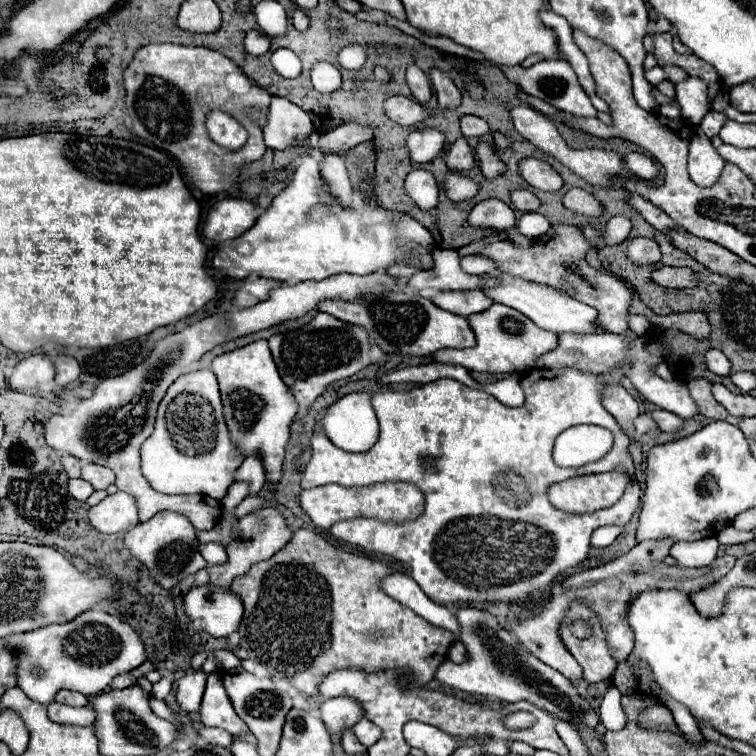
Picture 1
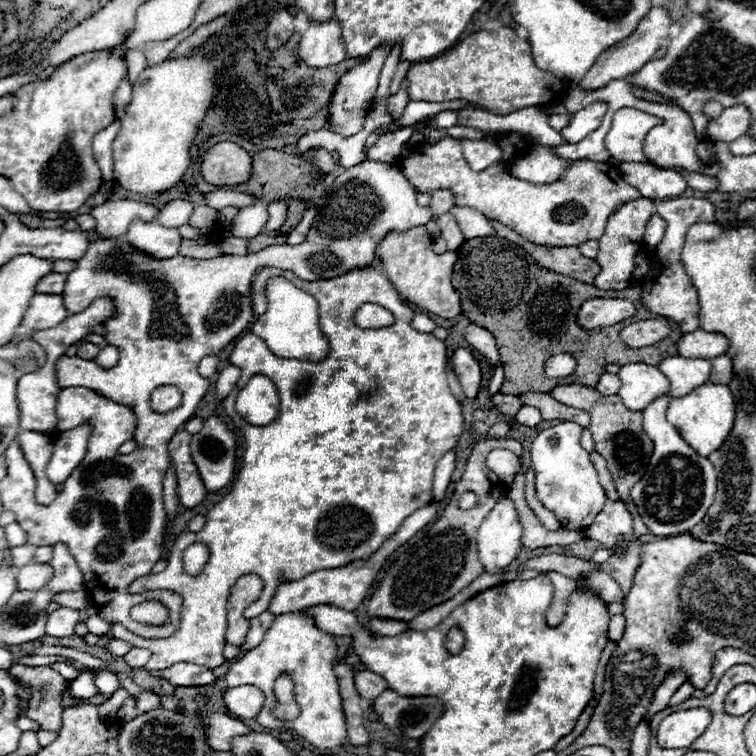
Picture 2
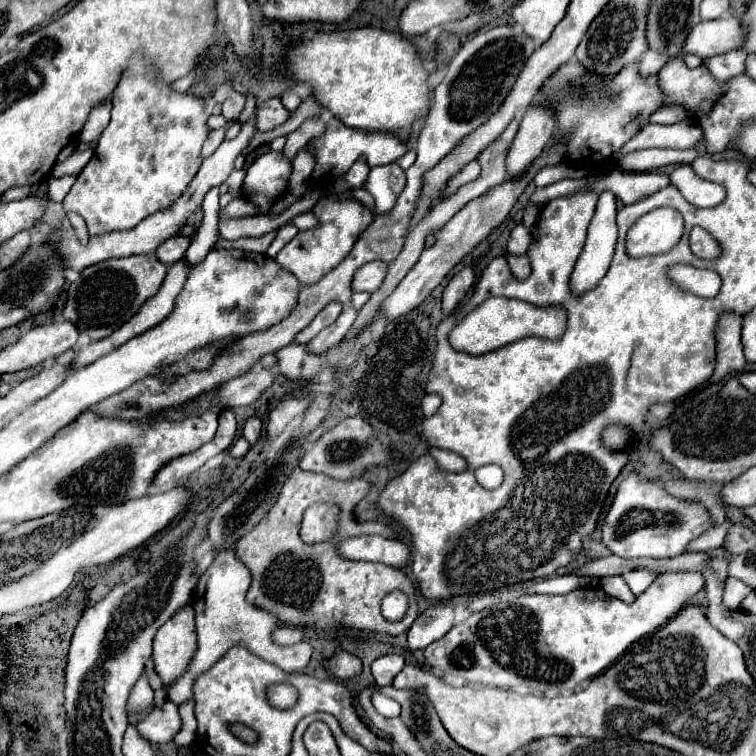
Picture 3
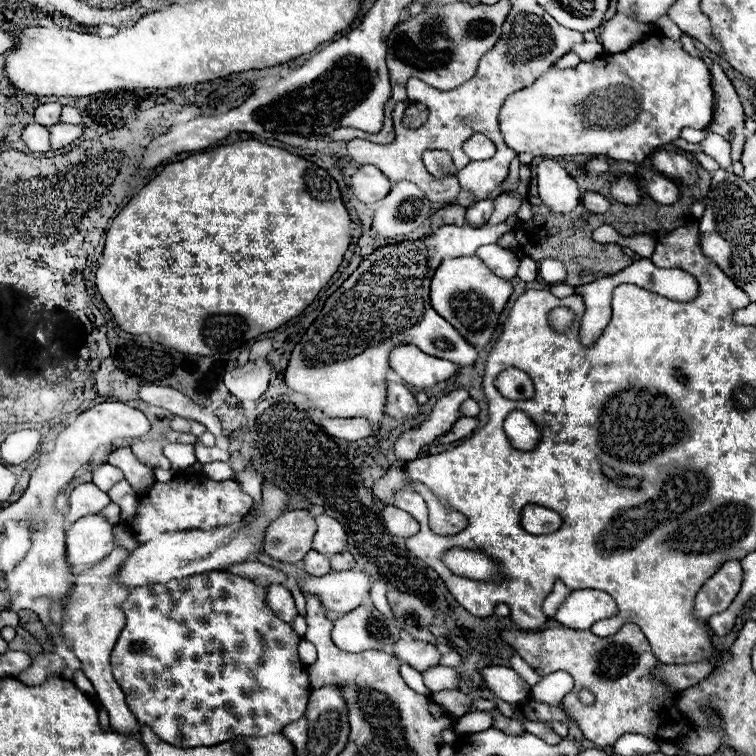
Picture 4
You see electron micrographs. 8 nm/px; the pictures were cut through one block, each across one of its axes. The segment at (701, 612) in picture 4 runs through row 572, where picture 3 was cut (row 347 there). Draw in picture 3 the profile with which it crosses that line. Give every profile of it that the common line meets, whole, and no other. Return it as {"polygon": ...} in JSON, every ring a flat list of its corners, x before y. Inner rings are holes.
{"polygon":[[724,312,716,324,716,368,710,382,718,382,730,372,740,370,746,360,742,354,740,344,740,330,742,330,742,316,734,312]]}

